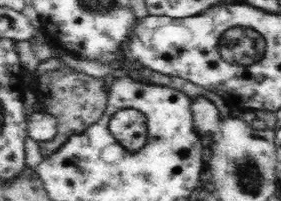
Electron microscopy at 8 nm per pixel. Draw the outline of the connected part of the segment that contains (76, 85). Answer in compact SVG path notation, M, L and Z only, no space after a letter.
M58 68L47 76L43 76L39 80L35 92L38 101L43 103L47 107L47 111L55 115L58 120L55 136L51 140L39 142L43 156L57 150L74 134L81 134L89 126L97 124L103 117L108 104L108 94L105 91L103 79L95 79L70 68Z

